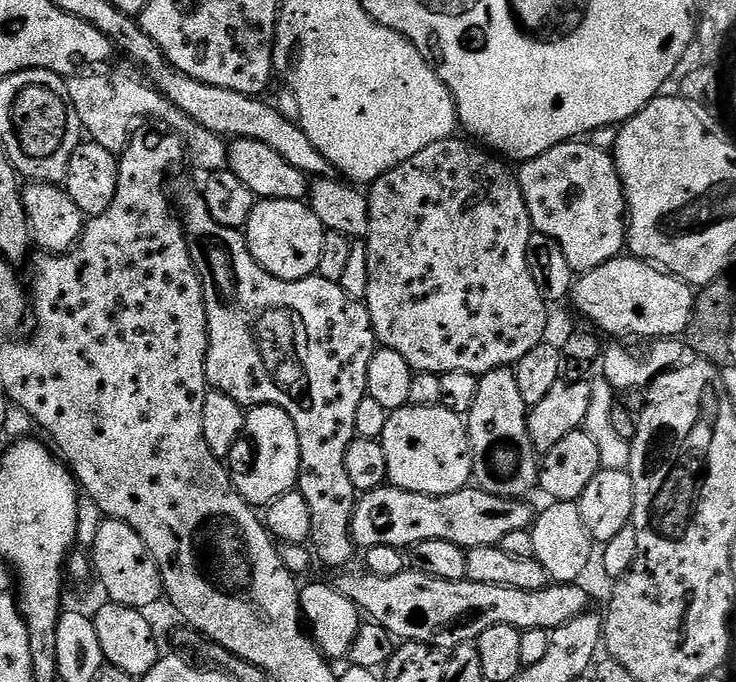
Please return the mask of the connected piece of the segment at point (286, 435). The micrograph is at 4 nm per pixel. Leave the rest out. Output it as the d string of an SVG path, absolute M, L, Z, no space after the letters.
M259 404L257 408L247 409L244 436L252 443L252 469L236 480L236 489L246 503L267 506L297 487L300 478L298 430L294 430L294 422L286 410L273 404Z

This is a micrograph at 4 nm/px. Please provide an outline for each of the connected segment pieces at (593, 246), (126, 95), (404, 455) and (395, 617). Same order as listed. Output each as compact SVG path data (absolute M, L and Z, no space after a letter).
M589 142L559 144L538 154L538 158L523 161L518 168L518 179L533 229L554 238L554 242L562 246L573 273L594 270L625 251L628 201L624 198L624 183L620 181L620 171L611 151L596 149Z
M96 70L93 71L96 72L94 74L77 74L67 79L67 90L70 92L72 105L78 111L81 129L87 135L90 134L89 139L93 143L119 154L132 137L131 131L128 132L128 124L134 118L154 118L184 141L187 155L201 168L201 173L223 172L228 168L229 141L225 137L194 122L194 118L178 110L178 106L169 102L155 87L147 83L144 85L122 72L104 71L108 70Z
M409 406L391 413L386 422L386 430L379 438L386 450L388 484L414 494L427 496L445 496L469 487L472 475L472 447L468 441L468 425L465 417L458 412L451 412L443 406Z
M367 570L352 571L341 571L337 575L340 577L334 580L334 586L343 596L350 598L350 602L354 602L365 617L381 624L393 638L413 644L429 644L432 648L441 650L451 650L460 644L475 642L482 634L482 630L490 630L490 626L514 626L521 630L525 628L551 630L583 616L590 608L588 592L580 588L579 583L552 582L542 590L514 590L510 586L486 586L469 579L446 582L442 578L434 578L419 570L405 570L402 574L394 574L394 578L380 578Z

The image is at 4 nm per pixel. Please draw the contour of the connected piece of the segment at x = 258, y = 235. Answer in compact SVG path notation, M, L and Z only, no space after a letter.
M257 199L248 219L246 235L252 257L270 274L274 274L274 278L304 280L318 273L325 231L323 222L313 214L304 200Z

